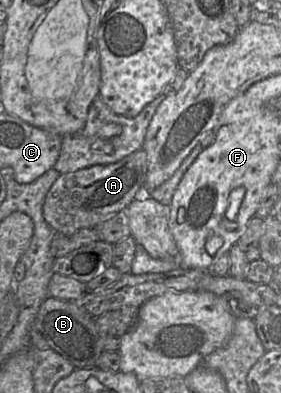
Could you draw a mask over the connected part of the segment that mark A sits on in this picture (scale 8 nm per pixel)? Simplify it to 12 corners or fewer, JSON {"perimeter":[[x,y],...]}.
{"perimeter":[[141,148],[61,174],[45,197],[57,233],[94,228],[145,186]]}

